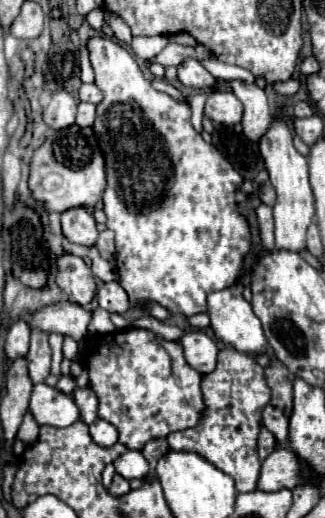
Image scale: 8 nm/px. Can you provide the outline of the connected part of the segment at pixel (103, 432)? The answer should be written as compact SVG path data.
M96 419L92 425L90 425L90 435L92 439L102 445L102 447L110 447L118 441L118 433L116 433L116 427L104 419Z

